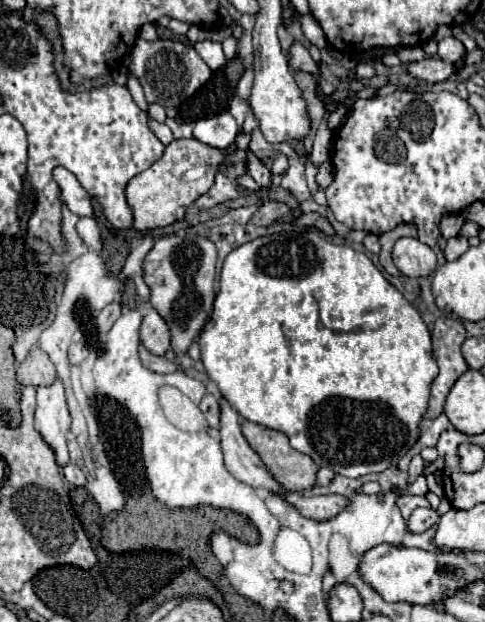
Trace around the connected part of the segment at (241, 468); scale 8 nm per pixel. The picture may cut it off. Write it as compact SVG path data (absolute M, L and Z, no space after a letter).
M225 397L219 399L221 405L221 449L225 455L225 467L243 483L249 483L251 487L267 487L275 493L283 491L279 483L271 477L271 473L261 463L259 455L249 447L241 433L239 425L239 413L229 405Z

